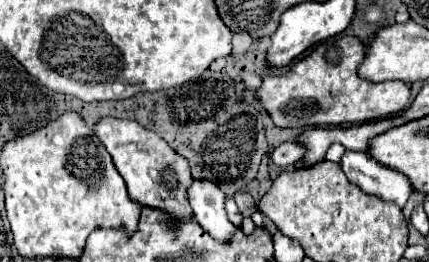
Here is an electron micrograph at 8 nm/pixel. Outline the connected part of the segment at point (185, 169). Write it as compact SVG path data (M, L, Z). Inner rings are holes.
M105 117L95 125L95 135L101 139L121 177L127 183L131 201L137 201L141 207L153 207L163 213L169 213L177 221L193 219L191 205L187 201L187 189L191 187L191 169L189 161L175 153L165 139L155 131L145 129L137 121L123 121L115 117Z

